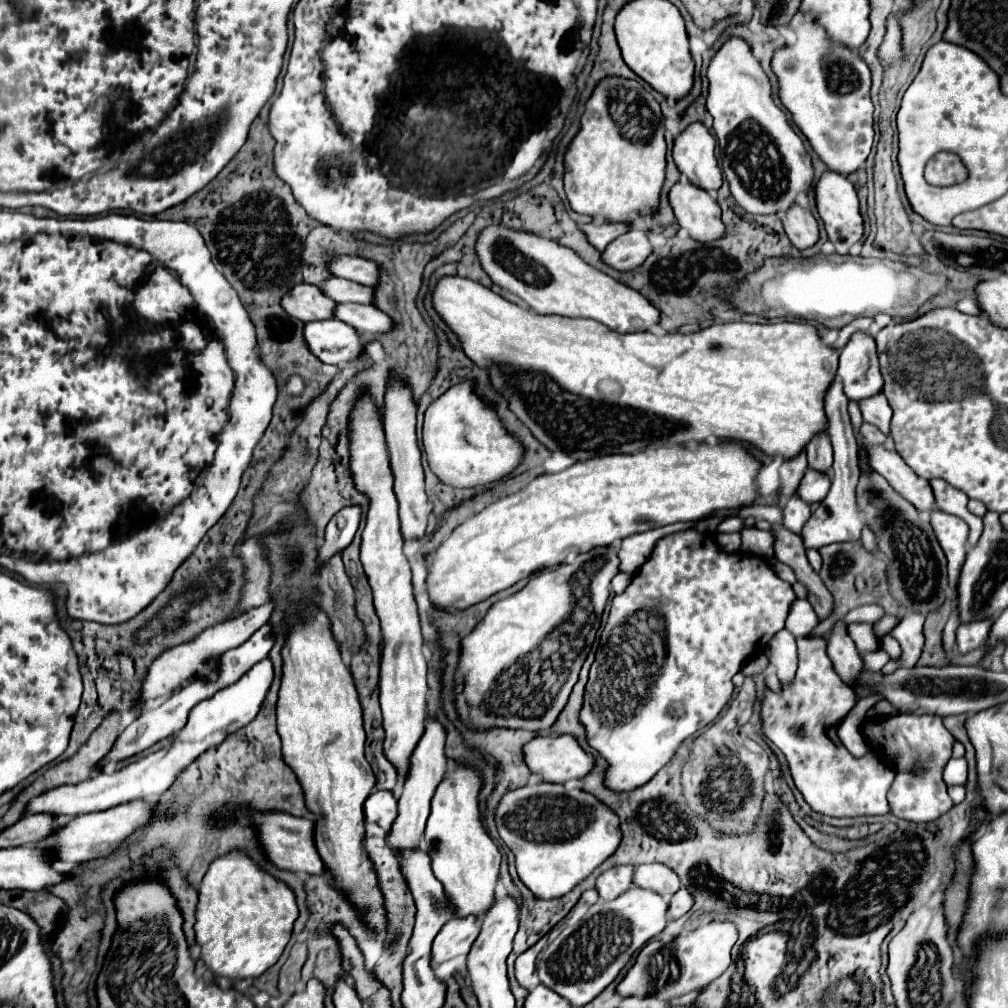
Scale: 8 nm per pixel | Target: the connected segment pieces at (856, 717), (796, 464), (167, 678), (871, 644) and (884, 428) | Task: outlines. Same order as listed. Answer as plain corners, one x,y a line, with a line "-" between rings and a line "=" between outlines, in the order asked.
872,693
867,697
861,698
838,728
840,740
856,758
864,756
869,750
868,741
860,728
865,722
863,719
866,718
868,710
882,699
883,696
880,693
=
800,451
800,455
796,455
796,459
784,459
784,463
778,469
778,473
780,473
780,499
782,501
792,497
800,479
804,477
806,467
808,467
808,463
806,463
804,451
=
266,603
262,607
254,607
250,611
244,611
240,615
236,615
234,619
228,619
224,623
216,623
208,629
204,629
200,635
196,635
194,639
178,645
178,647
172,647
172,649
166,649
164,653
160,653
152,665
148,667
148,673
144,677
144,683
142,683
142,689
140,689
140,697
138,697
138,707
144,707
148,701
154,701
154,699
162,699
162,697
170,697
174,691
178,691
184,683
188,683
196,673
198,669
208,663
210,659
216,659
220,657
222,653
234,649
234,647
240,647
244,641
250,639
252,633
256,633
268,619
270,619
270,613
272,613
274,605
272,603
=
852,623
848,625
848,635
854,639
854,643
864,643
864,647
858,647
858,651
864,655
868,651
878,649
878,639
874,637
872,625
868,623
=
872,395
868,399
860,401
860,409
862,409
862,417
866,423
876,425
882,433
890,433
890,417
892,417
892,409
888,405
888,401
884,399
884,395

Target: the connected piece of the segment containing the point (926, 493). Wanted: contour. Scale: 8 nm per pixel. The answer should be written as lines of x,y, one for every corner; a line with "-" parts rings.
880,445
868,447
870,467
880,473
896,493
908,499
918,511
930,511
934,505
934,493
926,479
920,479
896,451
888,451

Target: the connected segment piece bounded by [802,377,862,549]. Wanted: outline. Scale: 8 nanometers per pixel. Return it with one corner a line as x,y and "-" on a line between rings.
836,377
834,383
830,383
828,393
824,393
824,411
828,419
828,433
834,447
834,465
832,465
832,487
826,495
826,499
818,505
818,509
810,515
808,523
804,523
802,541
806,549
820,549
830,543
842,543
842,541
854,541
860,539
860,511
856,507
856,483
860,477
858,469
858,441
852,431
850,415
848,415
848,399
844,399
842,383

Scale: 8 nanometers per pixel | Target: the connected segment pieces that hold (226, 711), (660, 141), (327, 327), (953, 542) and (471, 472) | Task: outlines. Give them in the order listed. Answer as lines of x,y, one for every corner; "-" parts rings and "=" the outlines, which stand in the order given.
264,659
256,663
246,675
242,675
240,681
226,687
224,691
218,691
212,699
198,703
192,709
186,727
174,735
174,743
168,749
160,749
148,757
142,757
140,761
134,761
116,773
98,773
96,777
90,777
78,785
64,785
64,787
54,787
52,791
44,791
44,795
38,795
36,799
28,801
24,815
48,813
52,817
76,817
94,811
106,811
108,807
116,807
132,799
154,801
174,783
176,775
184,767
188,767
192,759
202,755
206,749
216,747
216,743
222,743
226,735
238,731
240,727
248,725
254,719
254,715
262,707
270,683
272,683
272,663
=
604,77
580,117
580,131
564,153
564,191
576,213
630,223
630,213
658,207
666,173
664,117
642,79
=
338,319
304,323
304,341
312,355
332,365
350,361
362,351
362,341
356,331
=
932,509
930,513
930,523
932,529
936,531
938,543
946,553
948,559
948,579
950,579
950,587
956,589
956,581
960,575
960,567
964,563
966,557
966,539
968,539
968,525
956,517
956,515
948,515
940,509
=
470,381
450,387
426,411
424,447
430,469
452,487
478,487
494,483
512,473
524,447
502,427
496,411
492,411
476,393

